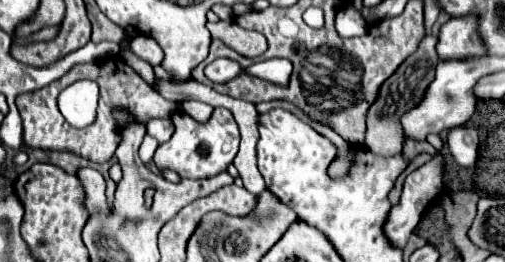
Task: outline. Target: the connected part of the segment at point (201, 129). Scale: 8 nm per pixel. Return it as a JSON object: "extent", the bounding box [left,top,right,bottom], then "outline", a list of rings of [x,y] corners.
{"extent":[153,107,239,179],"outline":[[[217,107],[205,123],[197,123],[191,115],[185,115],[183,111],[175,111],[171,115],[171,121],[175,125],[175,133],[167,143],[159,145],[153,157],[159,171],[171,169],[187,179],[209,179],[227,171],[239,149],[239,129],[227,109]]]}

